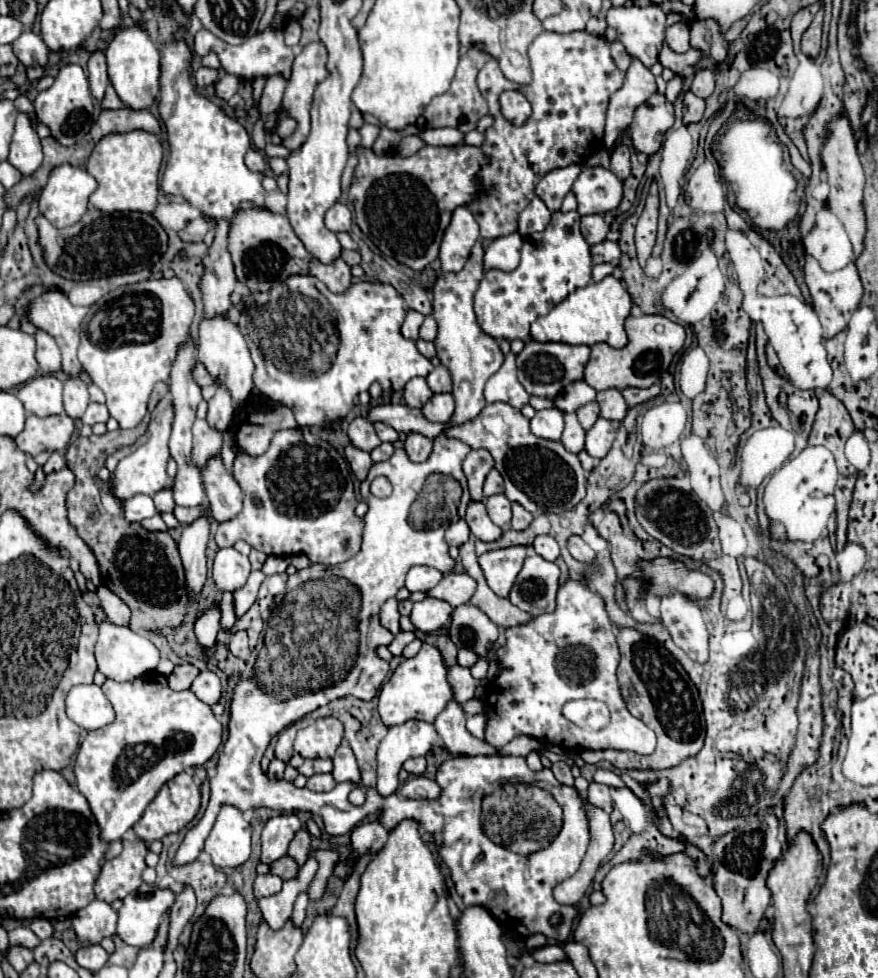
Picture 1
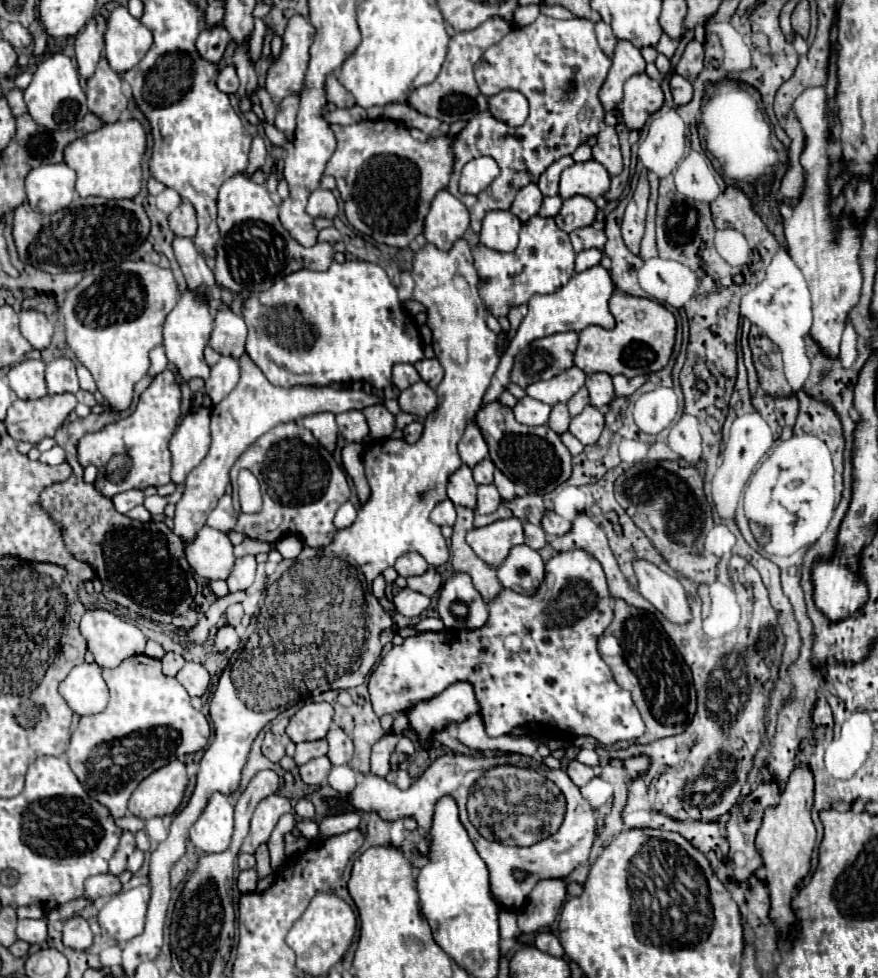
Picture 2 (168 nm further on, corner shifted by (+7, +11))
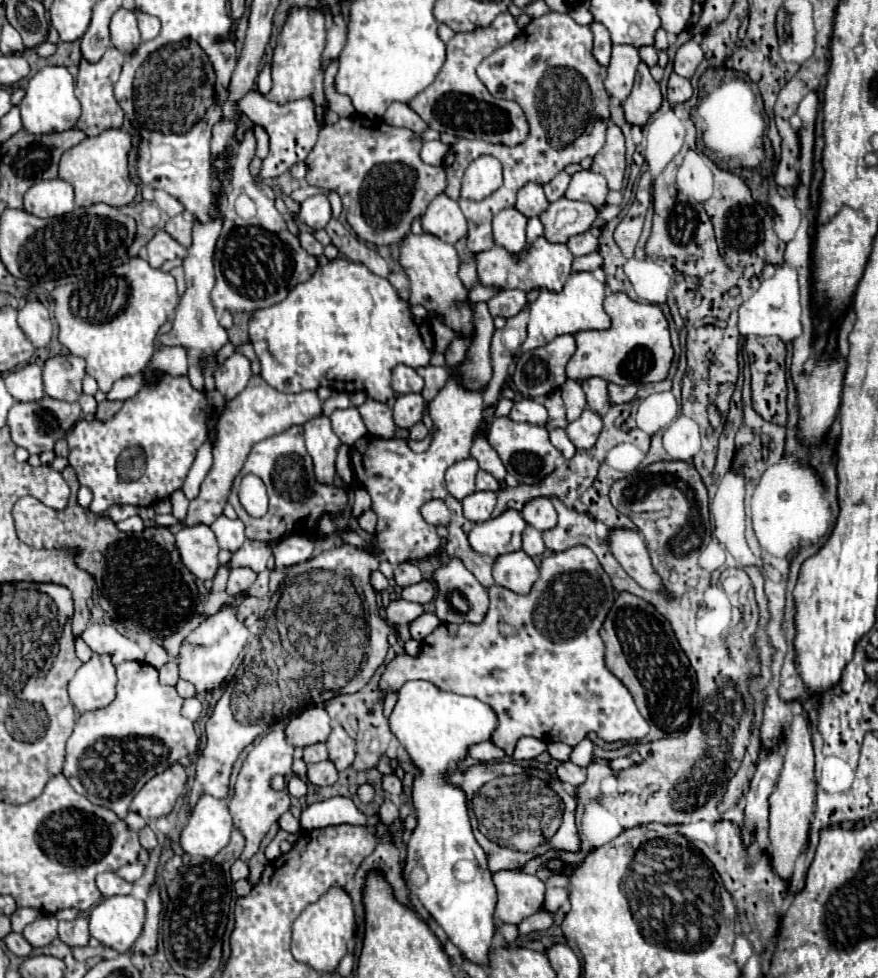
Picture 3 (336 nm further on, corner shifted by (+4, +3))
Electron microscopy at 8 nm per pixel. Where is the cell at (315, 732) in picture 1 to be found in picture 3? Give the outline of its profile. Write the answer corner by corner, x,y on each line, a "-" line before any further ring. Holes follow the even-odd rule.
311,707
311,709
305,709
301,715
293,717
285,733
287,733
289,745
293,747
325,743
331,733
331,719
323,707

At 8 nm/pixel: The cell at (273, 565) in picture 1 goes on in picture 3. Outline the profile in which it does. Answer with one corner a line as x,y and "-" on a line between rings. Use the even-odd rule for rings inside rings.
247,539
243,547
233,555
229,567
249,567
255,573
261,573
265,571
269,557
271,557
271,547
267,543

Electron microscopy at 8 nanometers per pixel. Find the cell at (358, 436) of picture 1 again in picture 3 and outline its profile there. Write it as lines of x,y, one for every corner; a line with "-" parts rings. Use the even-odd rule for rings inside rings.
357,407
333,411
331,423
333,423
333,431
335,431
337,437
341,439
341,443
345,443
345,445
349,445
349,447
353,447
355,441
359,441
361,437
367,435
365,423
363,423

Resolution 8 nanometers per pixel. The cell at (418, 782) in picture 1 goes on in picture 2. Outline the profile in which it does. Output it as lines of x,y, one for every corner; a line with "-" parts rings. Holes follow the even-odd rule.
396,769
396,771
390,771
388,775
386,775
386,781
388,783
394,783
396,787
400,787
400,789
408,789
410,785
412,785
412,779
408,777
408,773
406,771
402,771
402,769

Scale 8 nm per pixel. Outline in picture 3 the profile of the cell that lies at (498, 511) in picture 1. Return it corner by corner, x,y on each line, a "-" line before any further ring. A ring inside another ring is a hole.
475,491
463,499
463,513
469,521
481,523
487,521
497,505
497,495
493,491

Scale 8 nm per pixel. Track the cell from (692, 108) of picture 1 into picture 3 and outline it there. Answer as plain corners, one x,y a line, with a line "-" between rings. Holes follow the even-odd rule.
671,73
667,95
669,95
669,103
671,103
671,105
685,103
687,99
691,99
691,95
693,95
693,87
691,87
691,83
689,83
687,79
679,77
677,73

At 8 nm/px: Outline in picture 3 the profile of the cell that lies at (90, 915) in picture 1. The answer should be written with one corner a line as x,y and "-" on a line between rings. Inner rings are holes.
101,873
97,875
97,887
103,897
115,897
115,895
129,895
131,893
131,883
121,879
117,873

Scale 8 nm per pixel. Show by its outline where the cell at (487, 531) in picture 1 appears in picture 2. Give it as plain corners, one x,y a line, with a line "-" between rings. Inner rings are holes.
460,465
450,477
448,477
448,499
454,505
464,505
474,509
476,505
476,481
472,479
472,469
468,465

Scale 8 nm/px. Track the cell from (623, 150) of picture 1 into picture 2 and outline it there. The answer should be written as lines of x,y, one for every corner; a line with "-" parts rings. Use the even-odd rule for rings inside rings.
606,125
598,133
598,143
592,149
592,159
598,161
598,163
602,163
612,177
622,171
622,153
620,153
618,135
616,135
614,127

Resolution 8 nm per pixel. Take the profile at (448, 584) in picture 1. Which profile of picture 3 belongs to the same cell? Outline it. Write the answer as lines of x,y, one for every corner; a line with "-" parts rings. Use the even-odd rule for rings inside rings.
421,581
421,583
417,583
417,585
405,587
403,593
401,593
401,597
403,597
405,601
413,601
413,603
425,605
425,603
433,601
435,593
437,593
437,591
435,591
435,585
433,585
431,581

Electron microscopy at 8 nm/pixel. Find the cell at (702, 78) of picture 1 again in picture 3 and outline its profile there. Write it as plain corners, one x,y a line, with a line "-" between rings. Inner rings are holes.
689,41
685,45
679,47
677,55
675,55
675,73
685,77
685,79
691,79
699,67
699,63
703,61
703,51
701,47
695,43
695,41

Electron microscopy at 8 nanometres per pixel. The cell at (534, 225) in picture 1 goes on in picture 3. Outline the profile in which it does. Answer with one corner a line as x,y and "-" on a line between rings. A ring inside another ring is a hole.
527,183
517,193
517,205
515,209
521,211
525,217
541,215
549,207
549,201
545,199
543,187
537,183

